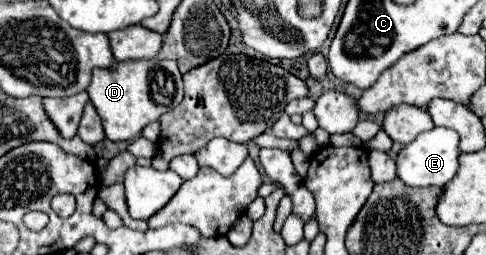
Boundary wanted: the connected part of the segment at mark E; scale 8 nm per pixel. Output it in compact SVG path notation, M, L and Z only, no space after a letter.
M432 128L422 132L414 142L402 146L396 156L396 174L408 186L444 186L458 170L458 134L448 128Z

